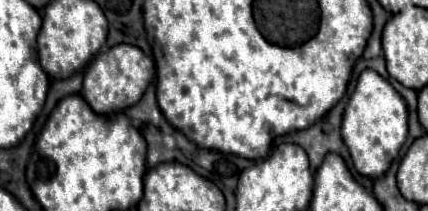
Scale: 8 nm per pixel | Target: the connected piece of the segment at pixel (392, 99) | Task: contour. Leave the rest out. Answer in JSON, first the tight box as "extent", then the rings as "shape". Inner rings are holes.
{"extent":[342,69,408,177],"shape":[[[364,69],[360,73],[356,91],[352,93],[342,121],[342,139],[350,151],[350,157],[358,173],[368,177],[384,175],[404,145],[408,135],[408,109],[406,101],[396,93],[396,89],[374,69]]]}

